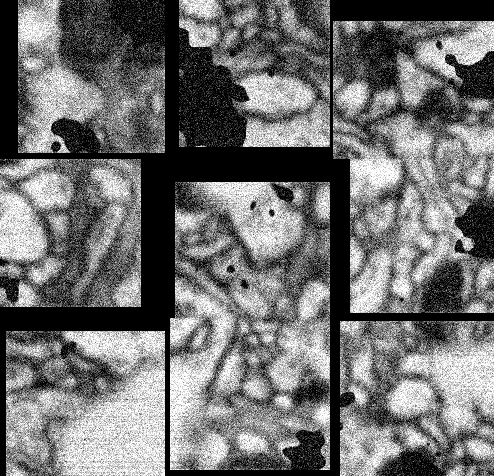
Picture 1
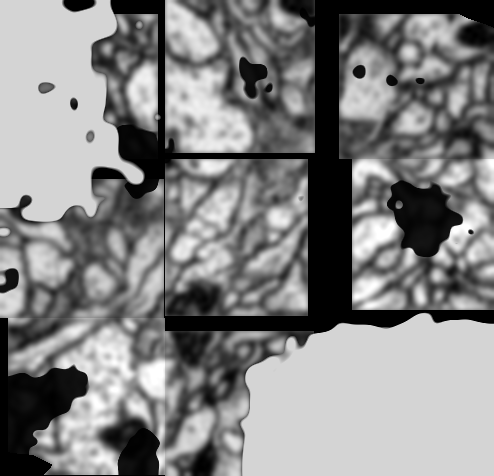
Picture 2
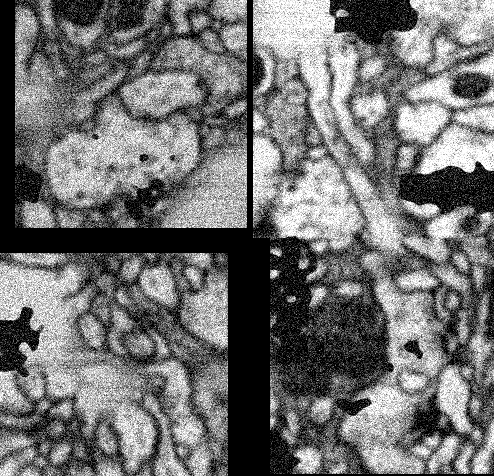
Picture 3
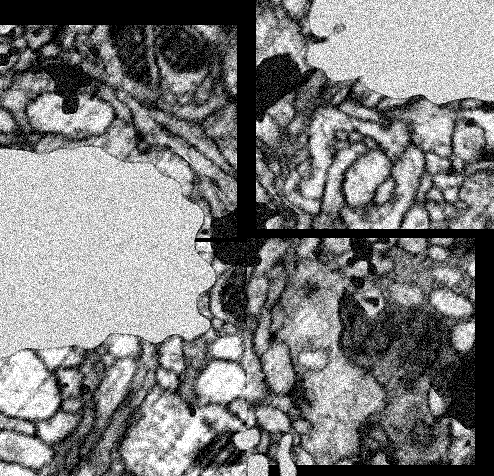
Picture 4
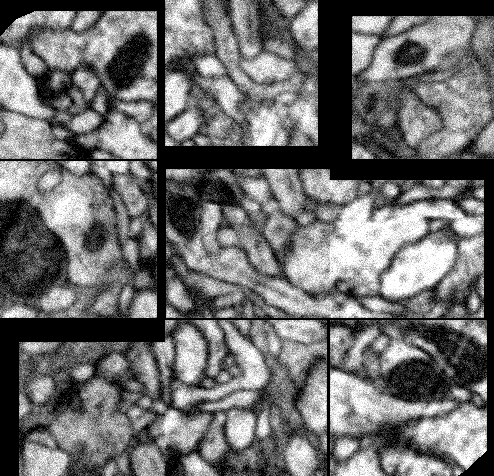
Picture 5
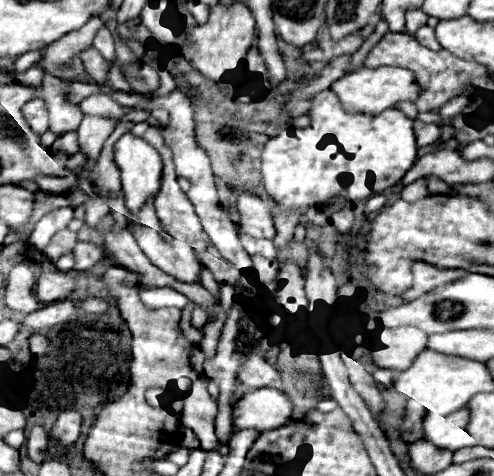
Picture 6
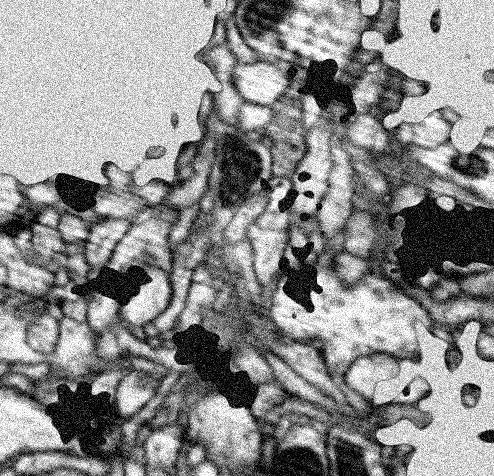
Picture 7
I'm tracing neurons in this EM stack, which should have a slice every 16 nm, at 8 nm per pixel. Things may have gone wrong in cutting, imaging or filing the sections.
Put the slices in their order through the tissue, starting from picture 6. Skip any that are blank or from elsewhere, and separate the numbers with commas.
6, 3, 2, 7, 4, 1, 5

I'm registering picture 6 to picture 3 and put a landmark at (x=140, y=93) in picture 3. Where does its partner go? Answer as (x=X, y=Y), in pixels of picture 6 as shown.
(x=355, y=90)

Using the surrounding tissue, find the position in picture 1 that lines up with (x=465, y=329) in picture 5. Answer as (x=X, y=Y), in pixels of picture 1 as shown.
(x=286, y=4)

